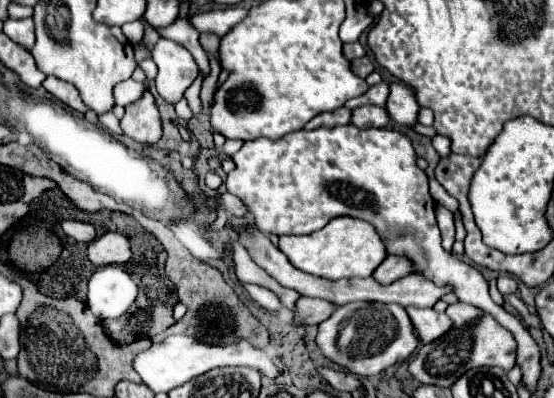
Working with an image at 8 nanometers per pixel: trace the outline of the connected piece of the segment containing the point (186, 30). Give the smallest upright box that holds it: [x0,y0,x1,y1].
[158,18,208,76]

